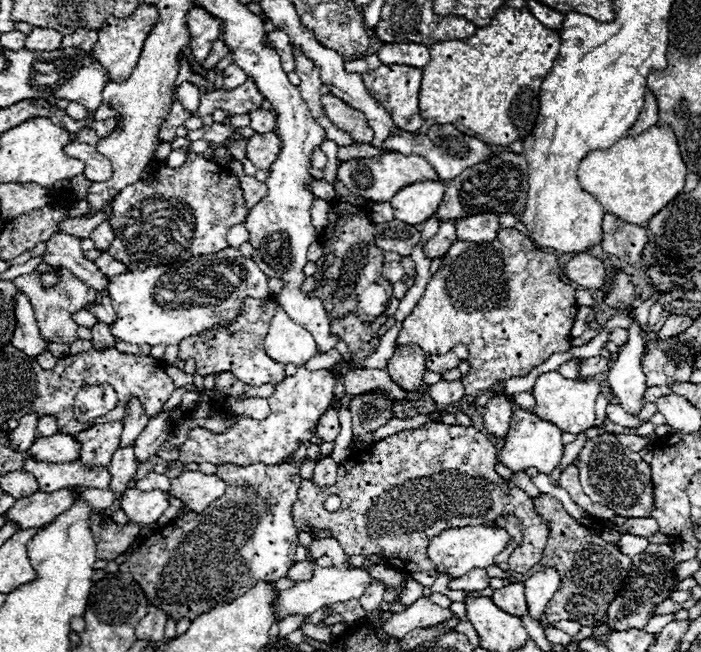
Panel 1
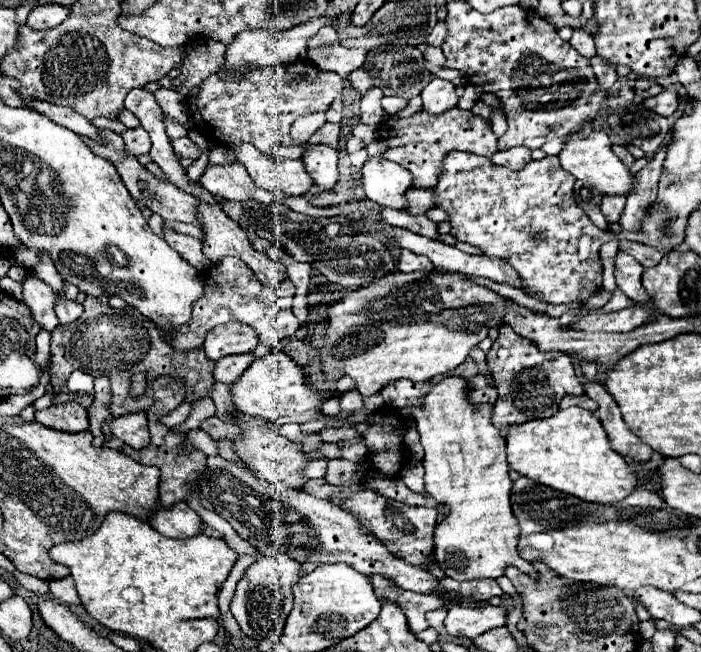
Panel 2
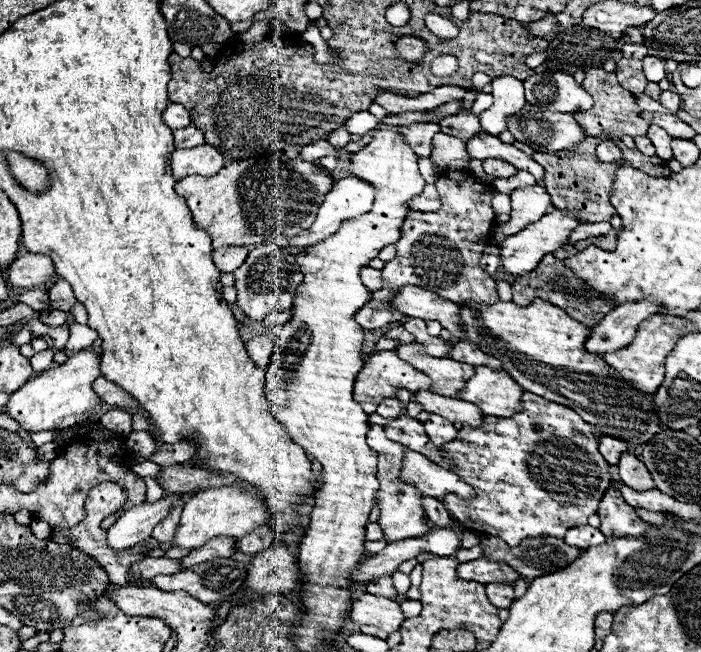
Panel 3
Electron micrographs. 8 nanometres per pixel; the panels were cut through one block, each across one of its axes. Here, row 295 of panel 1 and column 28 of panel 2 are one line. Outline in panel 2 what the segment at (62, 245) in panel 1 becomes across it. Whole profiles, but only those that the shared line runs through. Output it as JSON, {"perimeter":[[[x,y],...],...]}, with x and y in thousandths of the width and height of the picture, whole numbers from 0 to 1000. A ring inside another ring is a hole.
{"perimeter":[[[46,153],[46,156],[40,156],[40,163],[49,166],[51,172],[57,172],[60,178],[77,184],[80,190],[86,190],[86,193],[108,202],[108,206],[128,209],[128,212],[134,212],[134,215],[143,215],[137,193],[131,193],[128,184],[123,184],[120,178],[114,178],[114,175],[106,172],[103,166],[80,163],[80,160],[71,160],[71,156],[63,156],[63,153]]]}

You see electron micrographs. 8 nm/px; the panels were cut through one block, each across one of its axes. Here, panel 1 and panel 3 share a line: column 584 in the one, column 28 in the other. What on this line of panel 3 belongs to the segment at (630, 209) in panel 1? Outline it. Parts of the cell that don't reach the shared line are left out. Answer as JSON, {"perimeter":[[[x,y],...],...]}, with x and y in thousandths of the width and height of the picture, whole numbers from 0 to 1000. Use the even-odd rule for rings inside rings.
{"perimeter":[[[14,233],[9,239],[9,245],[14,252],[14,264],[17,264],[20,276],[31,288],[51,294],[51,298],[63,298],[63,291],[68,291],[71,267],[68,267],[68,261],[63,261],[63,255],[54,245],[40,242],[29,233]]]}

